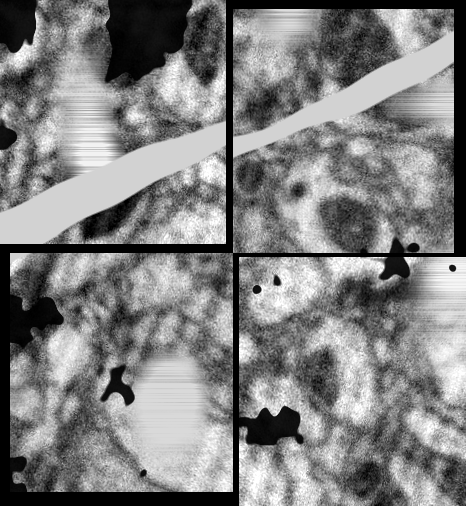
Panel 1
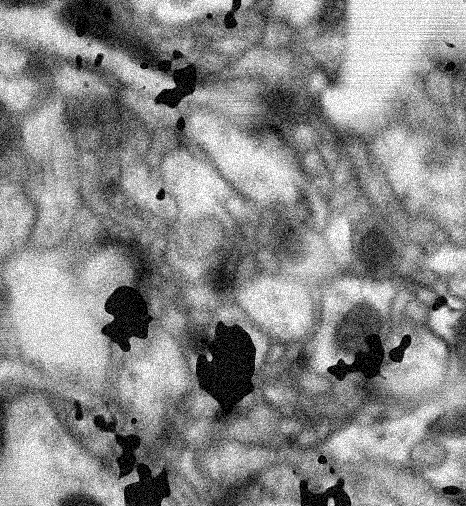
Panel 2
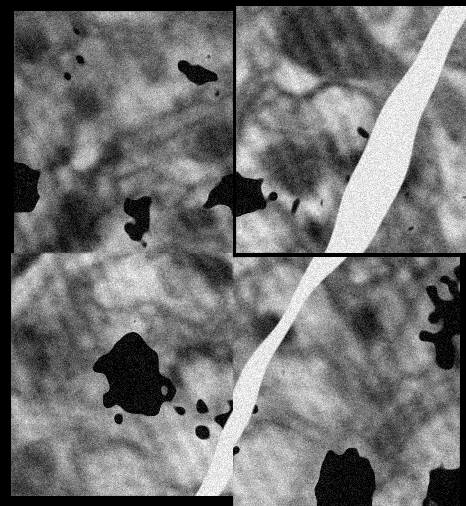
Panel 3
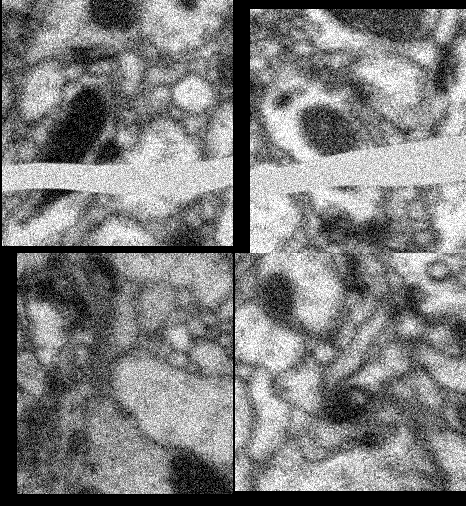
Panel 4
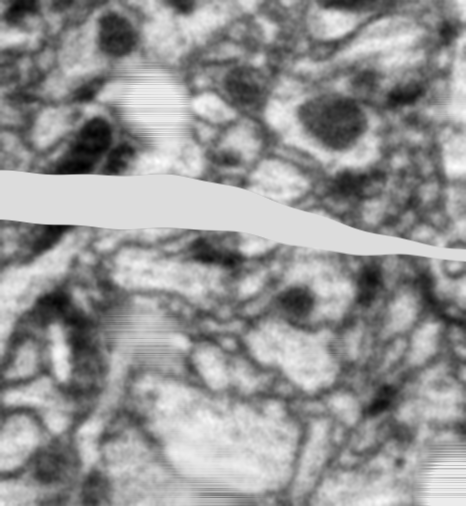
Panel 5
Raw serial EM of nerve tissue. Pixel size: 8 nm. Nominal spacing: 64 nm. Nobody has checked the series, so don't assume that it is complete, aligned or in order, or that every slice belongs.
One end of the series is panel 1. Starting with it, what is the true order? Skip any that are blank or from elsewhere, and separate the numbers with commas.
1, 4, 5, 3, 2

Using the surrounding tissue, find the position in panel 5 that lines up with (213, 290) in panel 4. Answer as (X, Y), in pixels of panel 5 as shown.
(207, 294)

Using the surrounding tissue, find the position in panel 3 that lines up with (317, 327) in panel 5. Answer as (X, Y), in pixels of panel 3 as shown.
(307, 357)

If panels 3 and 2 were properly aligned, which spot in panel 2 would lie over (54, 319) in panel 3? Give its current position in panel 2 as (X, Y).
(138, 122)

